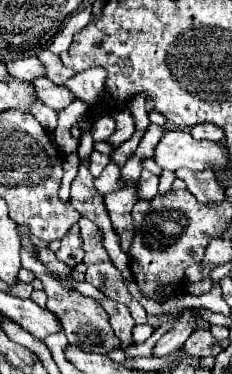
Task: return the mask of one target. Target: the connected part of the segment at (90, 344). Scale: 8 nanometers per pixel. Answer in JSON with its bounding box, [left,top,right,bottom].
[21,250,121,354]

